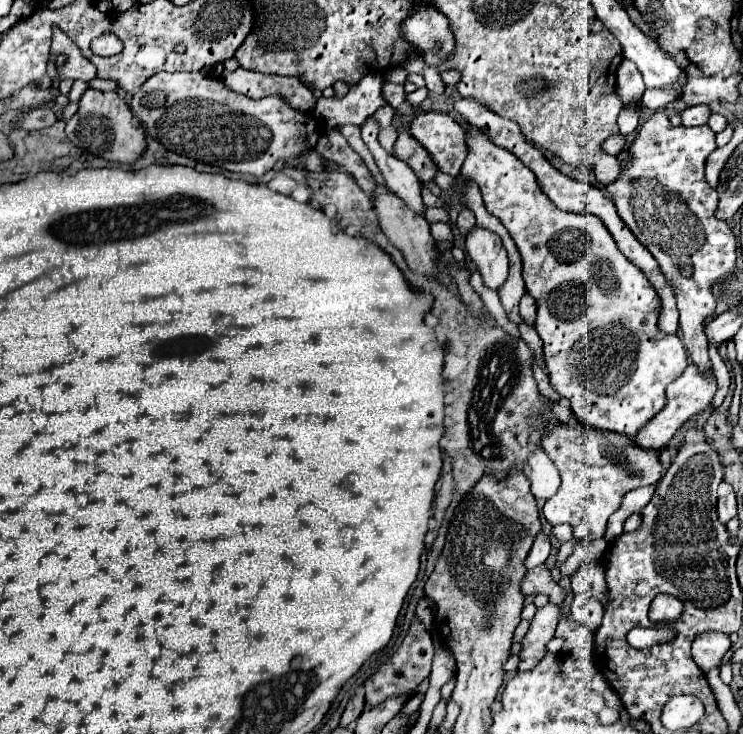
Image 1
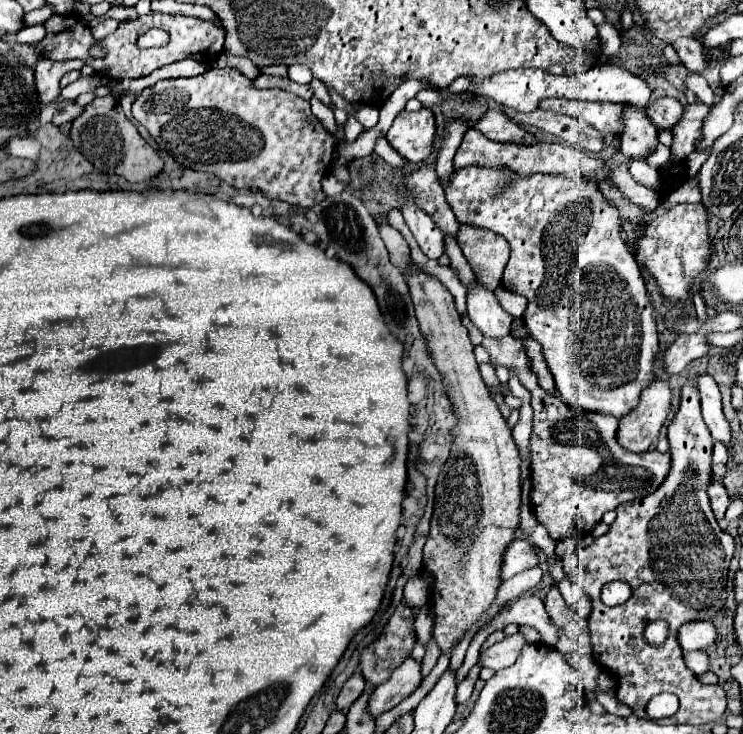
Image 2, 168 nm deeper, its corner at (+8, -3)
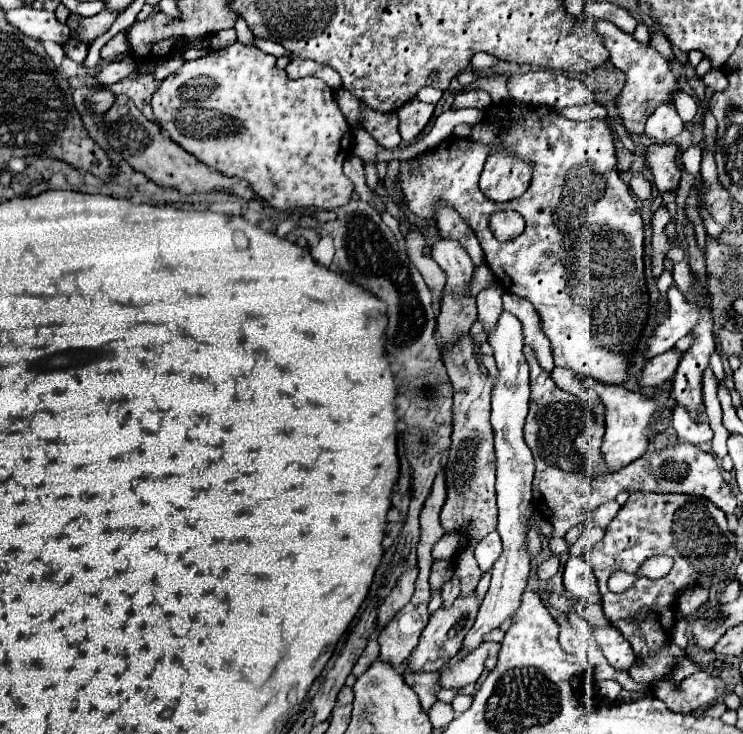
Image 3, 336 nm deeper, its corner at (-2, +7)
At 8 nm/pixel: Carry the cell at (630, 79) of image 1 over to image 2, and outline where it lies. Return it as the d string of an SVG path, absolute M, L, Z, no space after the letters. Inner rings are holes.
M626 104L626 134L620 138L620 152L626 156L626 160L646 162L656 146L658 130L650 126L646 112L642 108Z

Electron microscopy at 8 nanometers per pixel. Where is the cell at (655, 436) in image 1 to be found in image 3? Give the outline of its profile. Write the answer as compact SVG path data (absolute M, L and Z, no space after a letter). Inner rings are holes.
M582 378L584 386L590 386L606 404L608 414L606 414L606 434L604 434L604 444L602 444L602 452L604 452L604 460L606 466L610 470L618 470L624 464L644 456L646 448L648 448L648 438L652 434L652 422L654 416L658 412L658 404L654 396L646 396L642 392L634 392L628 388L612 388L612 386L604 386L602 382L596 382L592 378Z

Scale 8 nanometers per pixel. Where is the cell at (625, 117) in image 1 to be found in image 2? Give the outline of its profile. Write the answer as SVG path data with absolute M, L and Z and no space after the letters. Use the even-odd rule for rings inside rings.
M659 143L658 146L652 150L652 154L647 158L647 162L651 167L664 169L670 161L670 156L670 149Z

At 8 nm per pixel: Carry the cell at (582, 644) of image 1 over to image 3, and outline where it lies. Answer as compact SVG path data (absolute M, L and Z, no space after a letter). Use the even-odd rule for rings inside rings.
M572 600L572 610L578 612L578 615L584 618L590 626L598 626L600 628L600 626L608 624L600 604L588 604L584 600Z

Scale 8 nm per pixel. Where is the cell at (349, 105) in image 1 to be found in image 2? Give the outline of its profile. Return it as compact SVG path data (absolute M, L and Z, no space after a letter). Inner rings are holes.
M350 114L348 116L348 122L346 122L346 140L348 142L354 142L360 132L362 132L362 124L358 124L358 120Z

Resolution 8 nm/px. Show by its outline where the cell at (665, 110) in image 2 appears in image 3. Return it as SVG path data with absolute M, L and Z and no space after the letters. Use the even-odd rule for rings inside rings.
M660 104L656 112L646 122L646 136L654 142L670 142L676 134L680 134L684 128L682 118L676 112L674 104ZM664 136L664 138L658 138Z

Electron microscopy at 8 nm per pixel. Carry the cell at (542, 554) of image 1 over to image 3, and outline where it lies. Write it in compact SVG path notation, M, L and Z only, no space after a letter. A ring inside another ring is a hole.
M490 532L478 546L476 546L476 562L478 566L488 572L494 566L494 560L500 558L502 552L502 540L498 536L498 532Z

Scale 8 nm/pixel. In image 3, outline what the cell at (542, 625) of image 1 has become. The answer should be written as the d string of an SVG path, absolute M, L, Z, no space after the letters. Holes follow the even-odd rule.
M484 642L480 648L476 648L470 656L464 660L452 664L442 676L440 684L442 688L462 688L470 682L476 682L484 670L484 662L490 656L498 656L502 648L502 642Z

